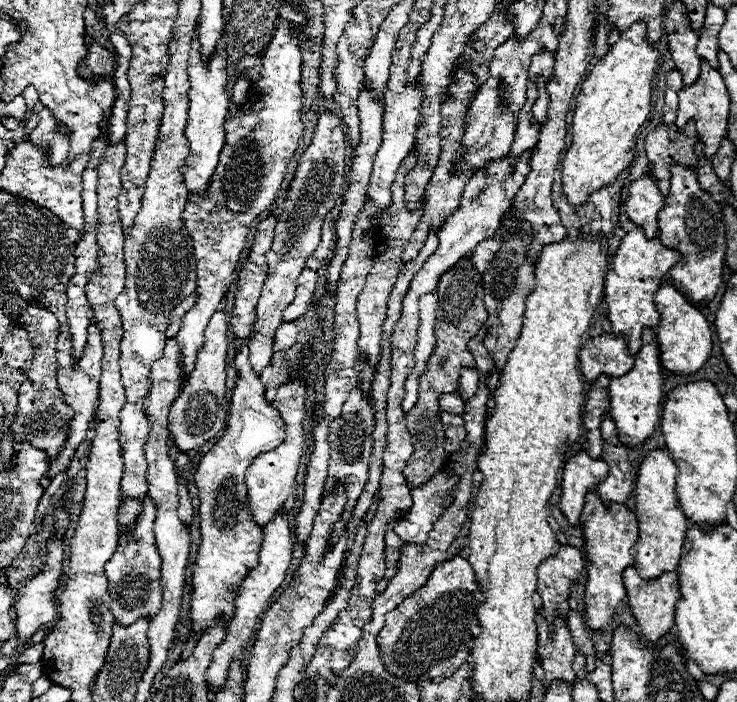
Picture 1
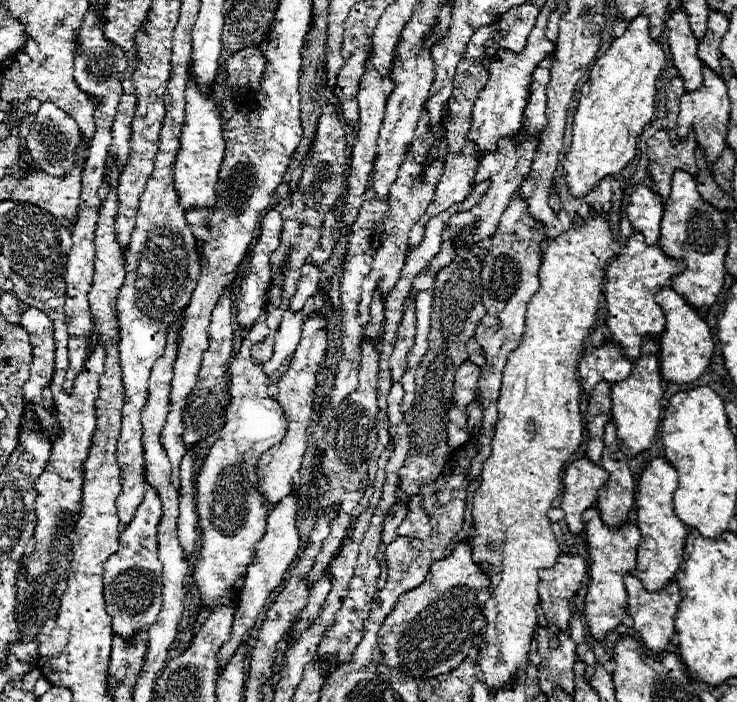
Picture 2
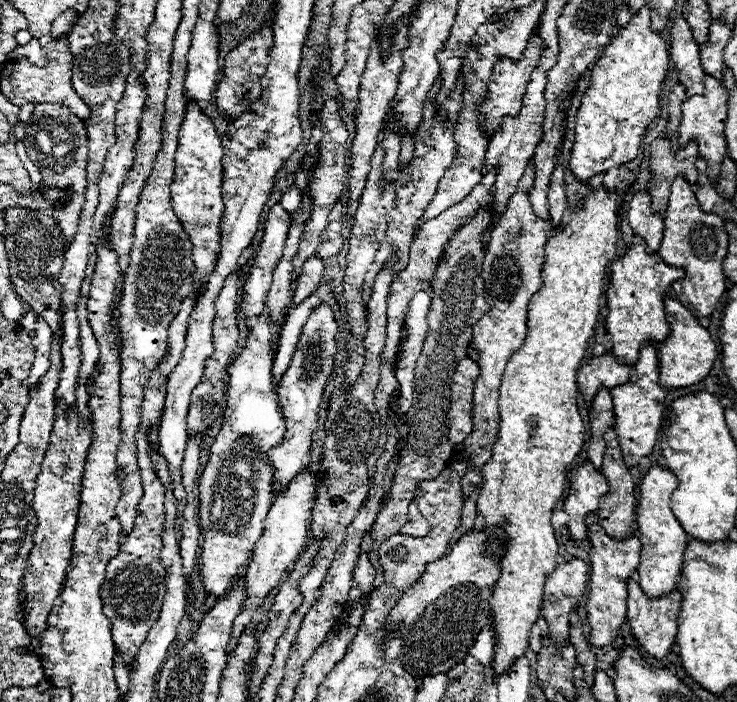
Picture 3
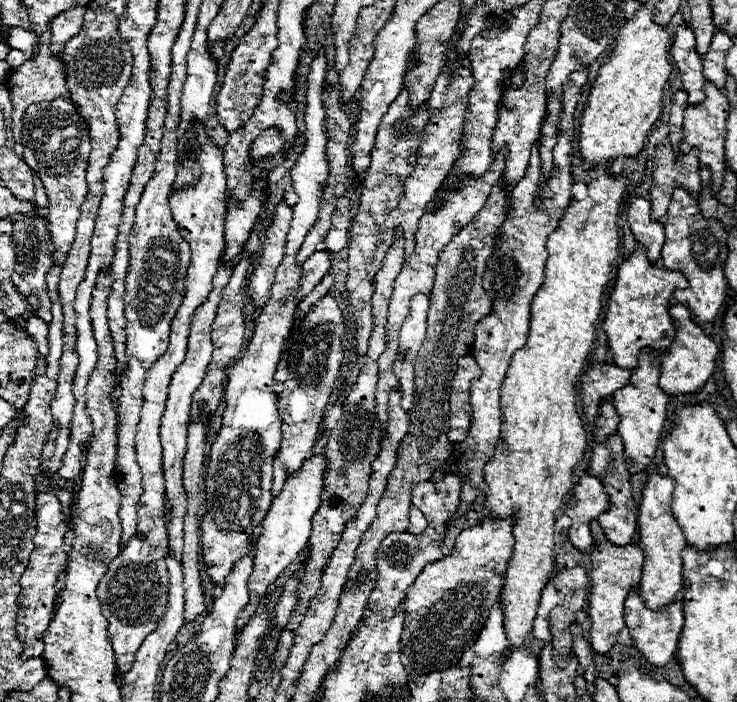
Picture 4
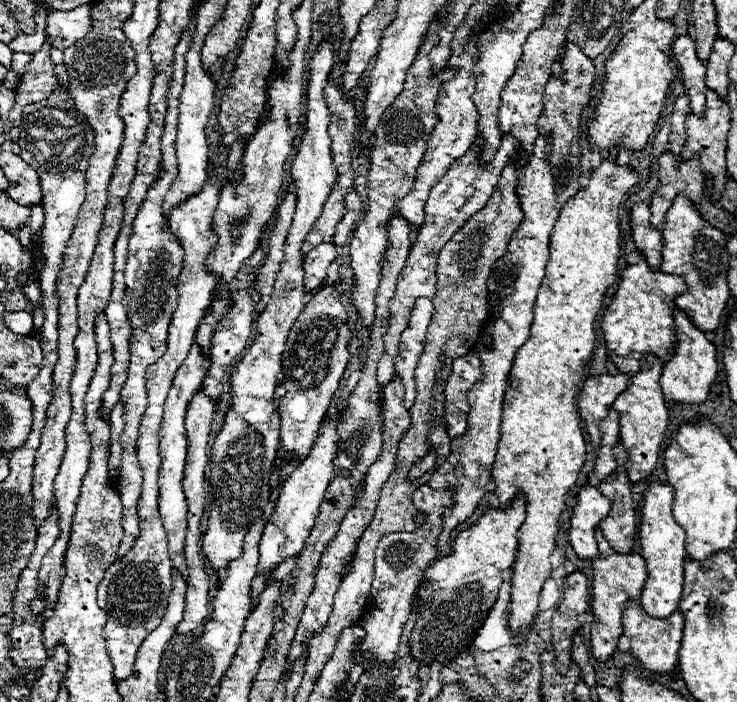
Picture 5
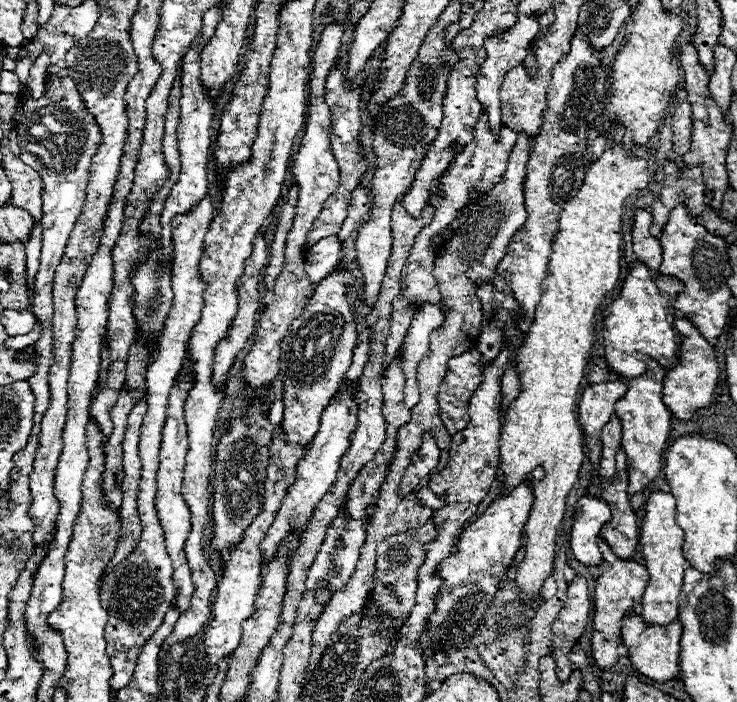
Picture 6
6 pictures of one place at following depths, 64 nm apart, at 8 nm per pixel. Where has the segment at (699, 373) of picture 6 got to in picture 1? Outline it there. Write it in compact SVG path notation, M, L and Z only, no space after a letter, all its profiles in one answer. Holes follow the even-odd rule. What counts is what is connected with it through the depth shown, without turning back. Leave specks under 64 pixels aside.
M662 282L654 296L656 310L662 316L660 326L656 328L656 340L660 344L660 362L668 374L692 376L696 374L712 354L712 332L708 320L680 294L670 282Z

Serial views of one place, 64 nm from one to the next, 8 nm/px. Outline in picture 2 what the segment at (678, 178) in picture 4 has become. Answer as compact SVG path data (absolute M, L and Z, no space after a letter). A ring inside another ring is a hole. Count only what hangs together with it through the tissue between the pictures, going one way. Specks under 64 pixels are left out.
M660 130L656 132L648 142L648 158L650 158L650 182L648 186L658 192L662 198L662 204L666 204L666 198L670 196L670 184L672 184L672 174L674 170L684 170L690 176L696 176L698 166L696 166L696 136L694 132L688 134L686 140L678 140L674 146L668 132Z

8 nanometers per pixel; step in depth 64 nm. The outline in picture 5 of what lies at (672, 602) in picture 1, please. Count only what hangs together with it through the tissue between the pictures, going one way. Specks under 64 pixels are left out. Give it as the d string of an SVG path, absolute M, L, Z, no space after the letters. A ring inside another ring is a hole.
M628 602L624 608L624 636L630 638L630 652L632 656L642 664L642 668L656 672L656 674L666 674L672 672L678 666L678 650L680 650L680 640L682 640L682 628L684 628L684 616L680 610L676 610L670 618L658 620L648 616L636 602Z

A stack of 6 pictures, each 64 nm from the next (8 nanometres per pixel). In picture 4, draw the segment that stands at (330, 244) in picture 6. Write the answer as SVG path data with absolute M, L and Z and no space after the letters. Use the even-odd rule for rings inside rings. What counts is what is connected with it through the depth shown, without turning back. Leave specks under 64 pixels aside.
M316 250L314 256L310 256L304 264L302 264L302 282L300 282L300 290L298 290L298 300L302 300L304 296L308 296L322 280L322 276L326 276L328 268L330 268L330 260L332 254L328 250Z

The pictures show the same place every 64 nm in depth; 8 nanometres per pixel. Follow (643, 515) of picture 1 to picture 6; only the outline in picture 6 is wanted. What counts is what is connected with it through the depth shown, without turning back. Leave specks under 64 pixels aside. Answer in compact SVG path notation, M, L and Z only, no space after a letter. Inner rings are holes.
M652 492L646 502L646 516L640 528L640 548L644 554L644 566L648 568L650 582L642 598L640 616L646 624L668 626L678 618L678 598L682 590L682 578L688 568L682 552L682 528L676 524L676 500L672 494Z

